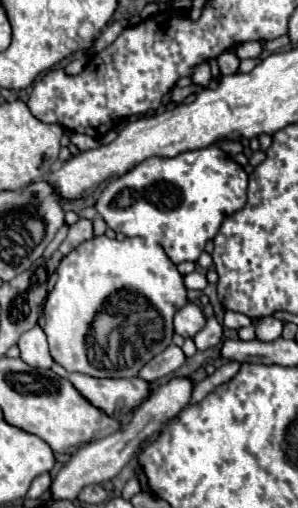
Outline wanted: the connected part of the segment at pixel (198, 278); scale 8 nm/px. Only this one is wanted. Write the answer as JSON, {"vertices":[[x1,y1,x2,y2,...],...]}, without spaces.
{"vertices":[[191,272,191,274,185,276,185,286,191,288,191,290,205,290,207,278,201,272]]}

